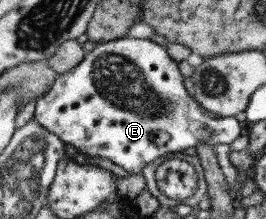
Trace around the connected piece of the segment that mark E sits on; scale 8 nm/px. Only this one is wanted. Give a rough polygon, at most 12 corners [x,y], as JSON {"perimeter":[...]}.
{"perimeter":[[95,44],[32,119],[130,174],[245,128],[165,48]]}

